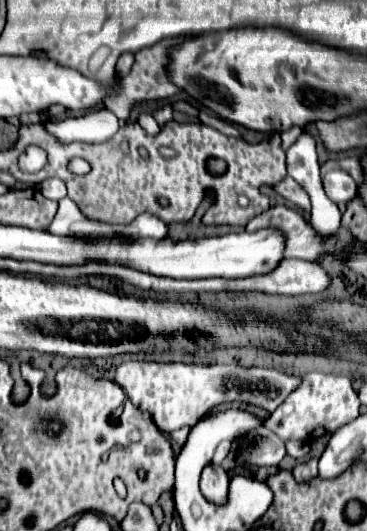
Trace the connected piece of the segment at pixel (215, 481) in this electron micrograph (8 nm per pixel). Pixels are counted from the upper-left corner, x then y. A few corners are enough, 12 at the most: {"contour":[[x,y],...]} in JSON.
{"contour":[[210,464],[200,478],[204,498],[216,506],[228,502],[230,476]]}

